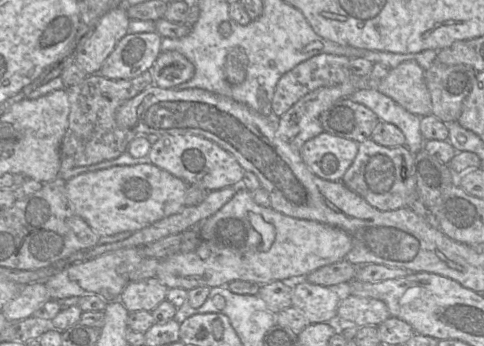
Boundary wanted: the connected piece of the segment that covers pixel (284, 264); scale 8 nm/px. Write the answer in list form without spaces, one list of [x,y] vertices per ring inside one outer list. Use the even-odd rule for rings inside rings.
[[[240,188],[233,198],[217,213],[199,226],[200,246],[190,253],[177,253],[161,260],[157,279],[169,289],[182,288],[187,291],[198,287],[218,287],[232,281],[254,282],[265,285],[289,278],[305,278],[315,270],[341,261],[352,249],[352,239],[343,230],[312,220],[294,218],[282,214],[272,207],[257,204],[252,192]]]

